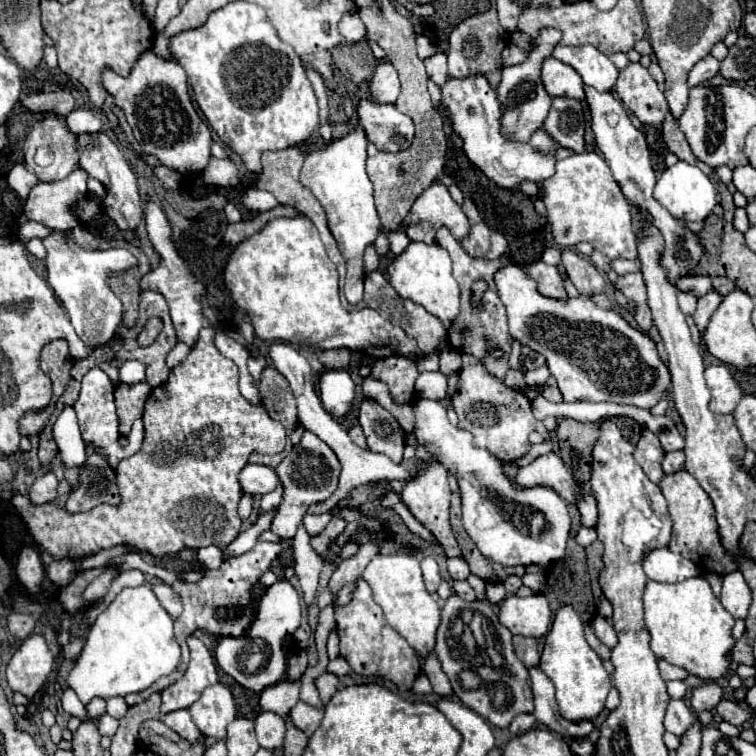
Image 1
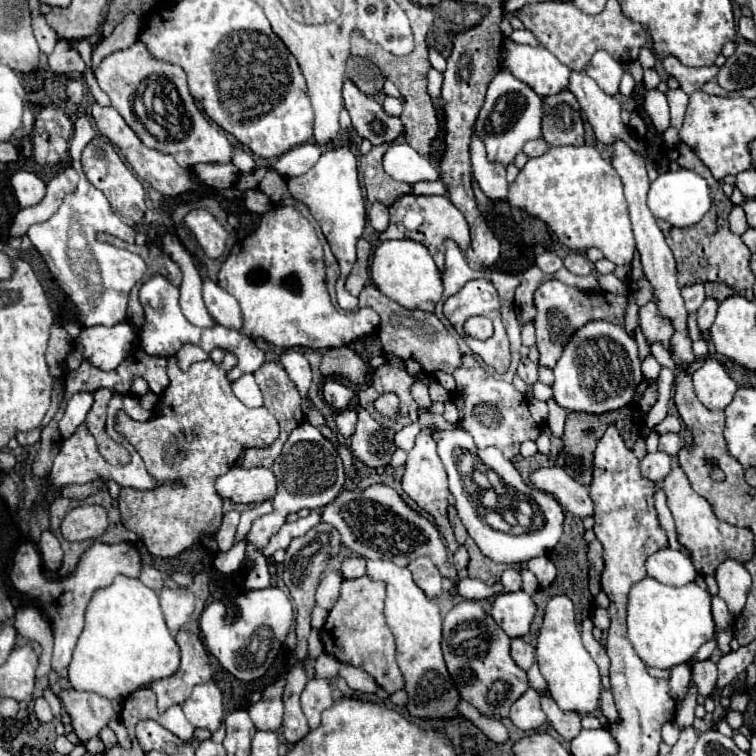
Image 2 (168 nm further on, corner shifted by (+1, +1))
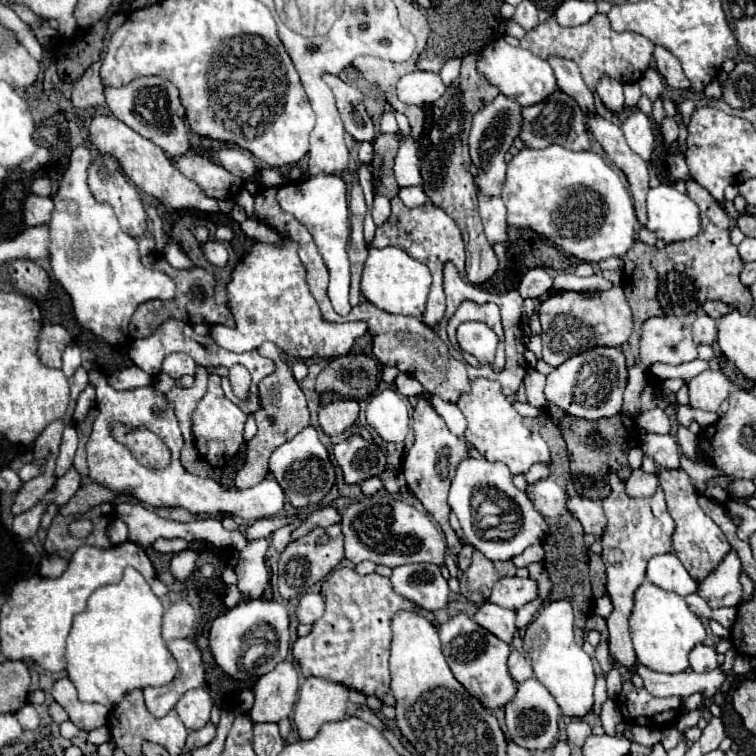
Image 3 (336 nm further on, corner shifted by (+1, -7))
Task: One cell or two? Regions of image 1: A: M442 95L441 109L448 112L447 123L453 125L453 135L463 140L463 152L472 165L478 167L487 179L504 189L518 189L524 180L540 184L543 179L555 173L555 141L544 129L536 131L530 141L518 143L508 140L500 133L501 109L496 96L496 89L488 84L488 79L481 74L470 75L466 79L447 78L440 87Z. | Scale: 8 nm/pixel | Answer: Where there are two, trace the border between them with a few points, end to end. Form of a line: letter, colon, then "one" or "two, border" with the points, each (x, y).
A: one

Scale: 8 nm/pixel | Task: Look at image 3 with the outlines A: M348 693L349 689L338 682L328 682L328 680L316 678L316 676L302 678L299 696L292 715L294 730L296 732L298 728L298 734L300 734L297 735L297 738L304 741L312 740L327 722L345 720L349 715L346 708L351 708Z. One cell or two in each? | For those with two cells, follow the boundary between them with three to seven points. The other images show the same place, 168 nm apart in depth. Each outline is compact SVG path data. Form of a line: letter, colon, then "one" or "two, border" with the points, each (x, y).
A: one

